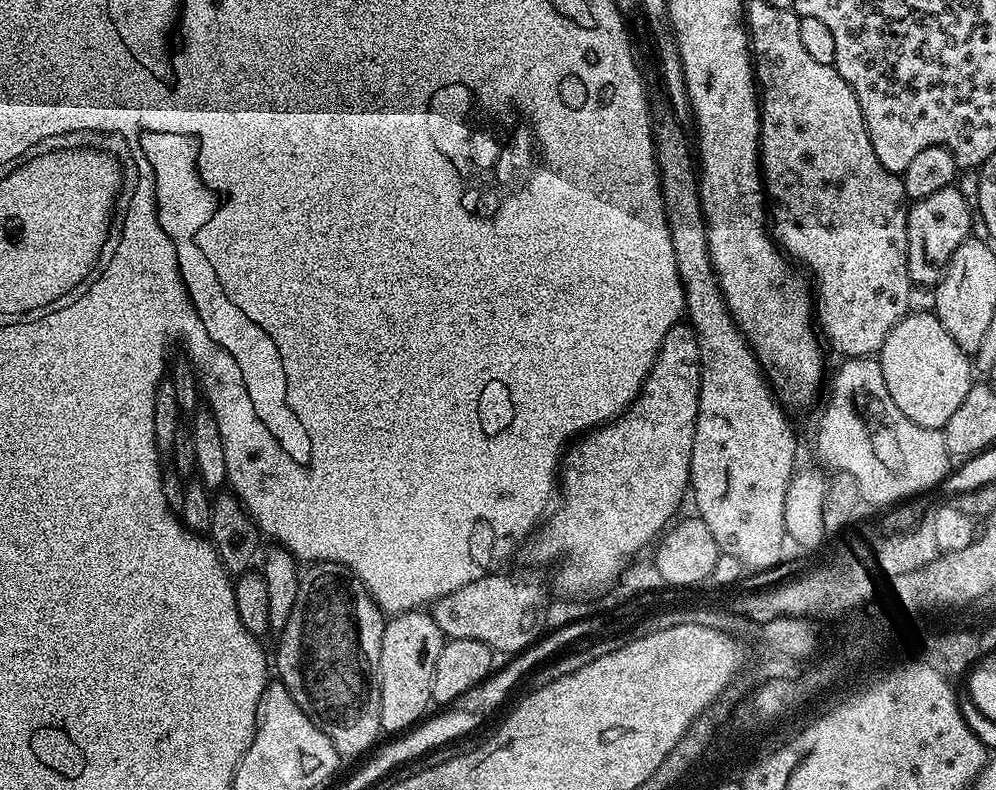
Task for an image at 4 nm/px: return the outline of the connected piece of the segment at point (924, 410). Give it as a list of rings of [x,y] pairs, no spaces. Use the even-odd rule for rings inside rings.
[[[912,310],[903,316],[890,330],[878,359],[894,406],[910,422],[918,422],[918,426],[943,429],[974,383],[974,364],[969,353],[963,352],[958,342],[946,334],[946,326],[931,311]]]

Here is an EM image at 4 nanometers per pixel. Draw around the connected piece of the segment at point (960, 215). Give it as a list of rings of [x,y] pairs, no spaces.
[[[956,186],[938,190],[938,194],[930,194],[926,198],[915,201],[908,208],[908,273],[913,285],[935,285],[942,275],[941,265],[952,249],[962,241],[969,239],[974,220],[974,208]]]

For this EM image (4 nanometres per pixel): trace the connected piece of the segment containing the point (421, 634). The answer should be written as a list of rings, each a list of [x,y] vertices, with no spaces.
[[[413,610],[393,615],[385,623],[380,655],[380,727],[385,733],[400,734],[425,719],[424,711],[432,704],[432,679],[438,654],[442,654],[446,637],[438,622],[427,611]]]

